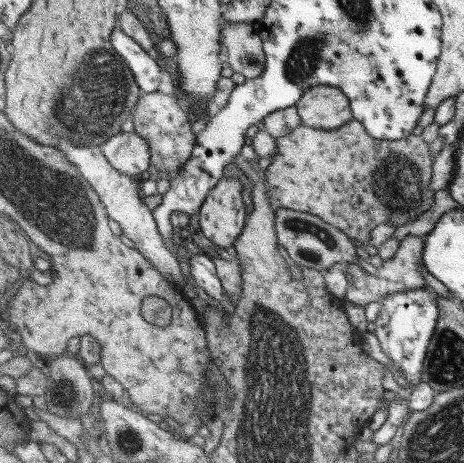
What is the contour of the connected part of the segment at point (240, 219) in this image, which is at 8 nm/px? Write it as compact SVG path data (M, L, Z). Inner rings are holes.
M225 176L205 199L199 212L203 233L213 244L233 252L245 228L247 208L243 202L241 180Z

